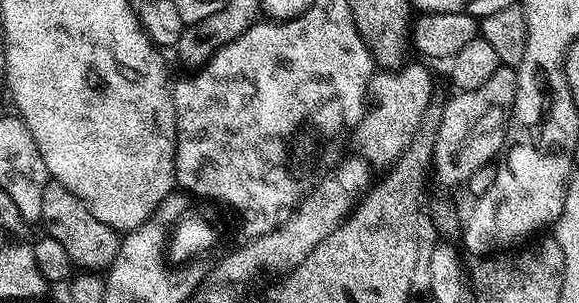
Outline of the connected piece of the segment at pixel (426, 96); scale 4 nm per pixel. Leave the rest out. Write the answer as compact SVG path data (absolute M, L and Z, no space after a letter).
M406 66L400 69L382 69L374 73L371 83L371 102L366 116L355 131L355 142L361 145L360 153L370 163L392 163L411 144L411 136L419 128L423 116L430 113L429 101L433 98L433 78L425 66Z

